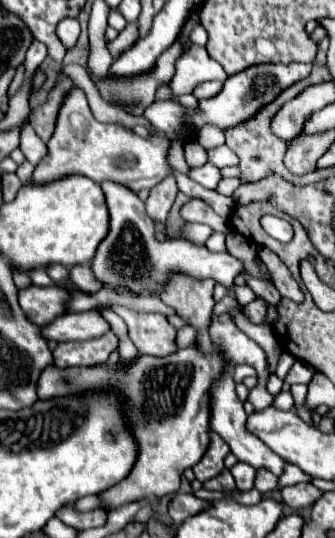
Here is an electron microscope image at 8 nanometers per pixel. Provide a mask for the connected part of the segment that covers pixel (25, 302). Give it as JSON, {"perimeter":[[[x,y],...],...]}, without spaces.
{"perimeter":[[[28,286],[18,290],[18,302],[28,316],[28,320],[36,326],[48,324],[48,320],[54,320],[54,316],[60,316],[66,312],[66,300],[70,298],[66,288],[50,286]]]}

